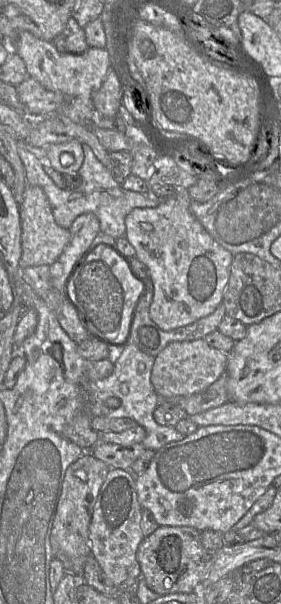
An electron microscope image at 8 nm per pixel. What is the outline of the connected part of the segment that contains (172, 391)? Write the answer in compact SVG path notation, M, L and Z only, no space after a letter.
M204 339L174 341L154 357L150 380L161 399L175 399L203 392L226 370L228 353L210 347Z

